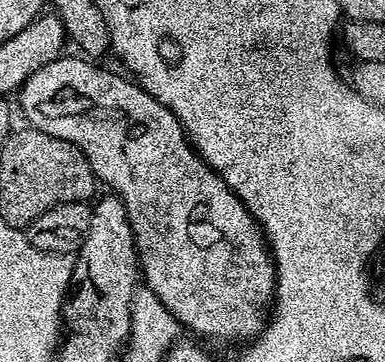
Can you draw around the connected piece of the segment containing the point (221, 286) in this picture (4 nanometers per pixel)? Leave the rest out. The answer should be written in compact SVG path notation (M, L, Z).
M66 54L48 62L48 66L36 70L36 74L29 76L22 85L20 97L22 96L22 112L26 115L25 123L44 134L52 134L52 138L64 138L64 142L75 144L88 158L88 166L92 166L95 181L102 183L103 180L110 187L107 189L124 202L124 210L128 210L128 222L132 226L134 245L138 247L141 279L145 287L151 288L156 298L160 298L162 305L174 315L175 320L183 329L191 328L192 331L199 332L202 336L211 336L214 340L249 342L257 338L262 329L266 327L276 283L274 257L270 254L270 246L266 242L266 234L262 231L262 227L254 220L253 214L246 209L244 202L240 202L237 194L198 156L198 151L190 145L190 139L186 137L186 131L182 129L181 122L176 118L176 114L172 114L172 110L168 110L168 106L164 106L155 96L148 94L133 79L125 78L124 80L106 68L97 68L94 65L97 63L89 59L74 56Z

